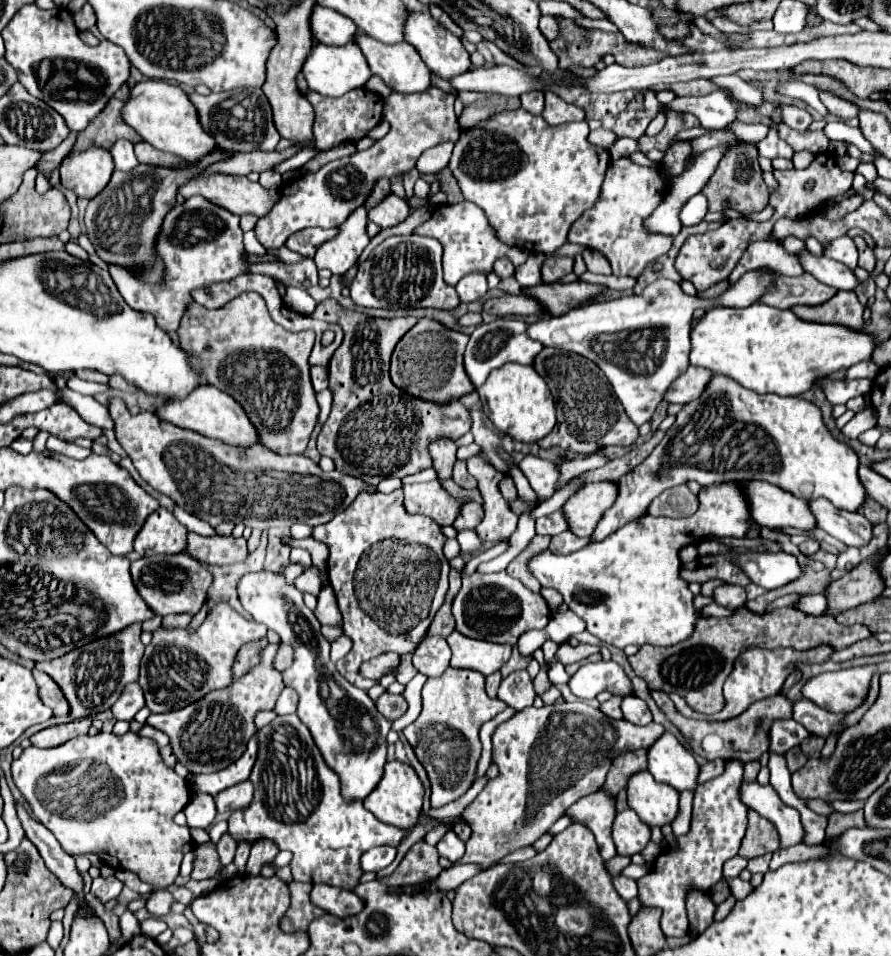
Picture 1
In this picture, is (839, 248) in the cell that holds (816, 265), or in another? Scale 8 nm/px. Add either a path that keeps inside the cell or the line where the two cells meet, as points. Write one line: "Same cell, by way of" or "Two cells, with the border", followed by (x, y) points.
Two cells, with the border (823, 256), (826, 256), (831, 260), (840, 262), (841, 264), (847, 266), (847, 268), (854, 270)

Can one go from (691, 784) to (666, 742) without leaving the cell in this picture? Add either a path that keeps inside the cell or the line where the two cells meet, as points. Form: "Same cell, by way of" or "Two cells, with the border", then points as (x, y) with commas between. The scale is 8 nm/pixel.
Same cell, by way of (662, 756)

